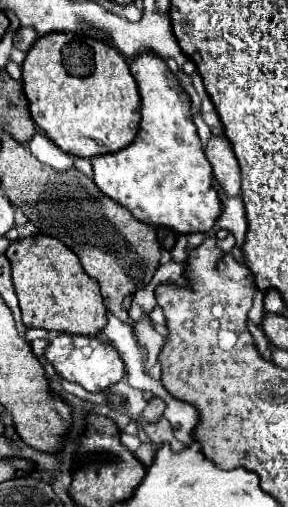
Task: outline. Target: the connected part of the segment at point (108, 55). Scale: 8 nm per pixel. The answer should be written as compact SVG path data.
M78 32L40 36L22 64L34 122L66 154L92 158L126 148L140 126L140 92L124 56L104 40Z

